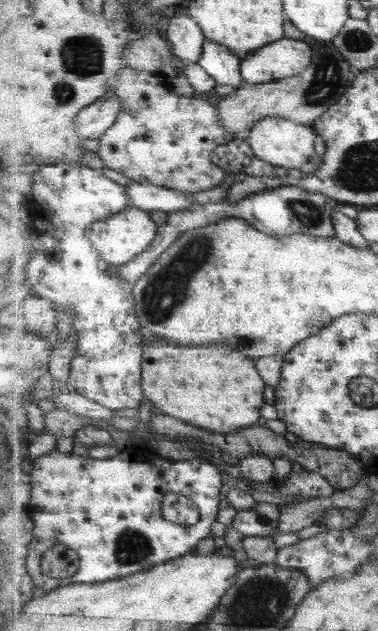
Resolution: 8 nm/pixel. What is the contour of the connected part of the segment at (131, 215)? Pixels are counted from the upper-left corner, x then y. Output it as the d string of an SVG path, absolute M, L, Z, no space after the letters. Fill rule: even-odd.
M134 206L94 223L88 229L88 237L100 250L104 260L120 267L146 252L158 237L158 231L160 231L160 226L152 218L152 214Z

